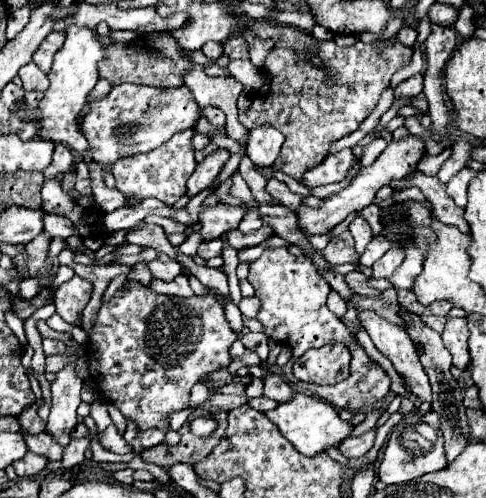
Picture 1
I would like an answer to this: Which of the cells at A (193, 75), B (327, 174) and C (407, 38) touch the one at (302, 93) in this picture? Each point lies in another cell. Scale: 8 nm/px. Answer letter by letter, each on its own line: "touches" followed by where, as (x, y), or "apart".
A: touches (240, 122)
B: touches (312, 167)
C: touches (401, 43)

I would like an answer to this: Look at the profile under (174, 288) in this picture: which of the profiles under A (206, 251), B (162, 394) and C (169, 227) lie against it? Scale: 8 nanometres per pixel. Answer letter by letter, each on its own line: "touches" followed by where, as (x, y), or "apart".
A: apart
B: touches (168, 295)
C: apart

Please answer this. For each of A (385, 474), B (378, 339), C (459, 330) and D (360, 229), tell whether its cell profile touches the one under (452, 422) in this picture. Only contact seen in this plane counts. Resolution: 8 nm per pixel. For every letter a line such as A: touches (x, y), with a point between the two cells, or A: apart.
A: touches (441, 434)
B: touches (427, 377)
C: touches (446, 348)
D: apart

